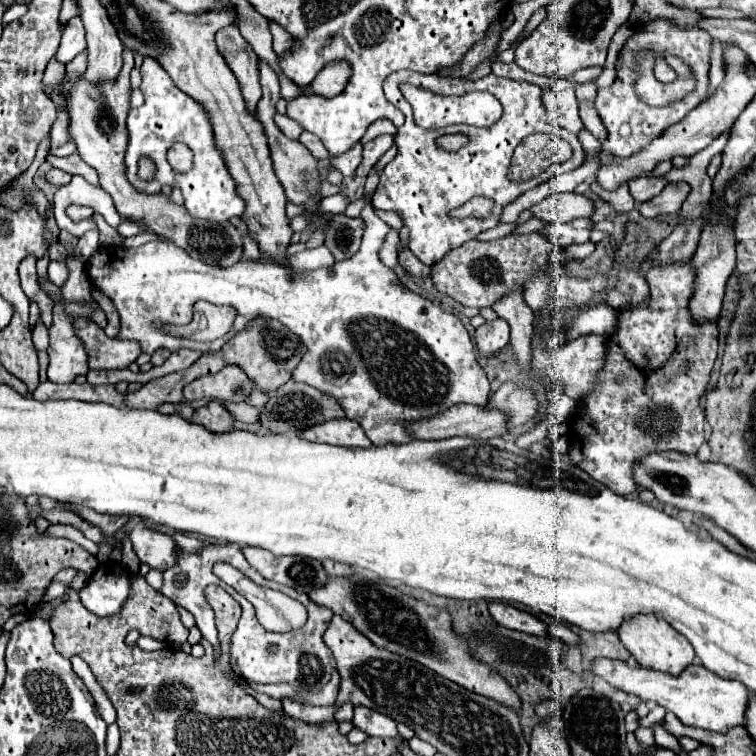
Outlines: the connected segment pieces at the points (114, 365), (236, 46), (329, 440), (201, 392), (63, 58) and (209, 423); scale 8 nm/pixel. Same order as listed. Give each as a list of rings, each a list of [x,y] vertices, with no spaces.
[[[77,318],[73,322],[73,330],[87,350],[87,364],[91,370],[121,370],[141,354],[137,342],[111,340],[87,318]]]
[[[237,26],[221,28],[215,38],[217,38],[219,52],[223,54],[231,72],[239,80],[249,114],[253,114],[255,106],[261,98],[261,84],[259,84],[259,70],[257,70],[259,58],[253,52],[251,44],[245,42],[245,38],[239,34]]]
[[[349,418],[343,420],[327,420],[303,432],[303,438],[311,442],[323,442],[333,446],[347,446],[347,448],[367,448],[371,440],[363,434],[363,428]]]
[[[225,366],[217,374],[193,380],[187,388],[183,388],[183,398],[197,400],[213,396],[229,402],[243,402],[253,392],[253,388],[253,382],[245,376],[245,372],[239,366]]]
[[[71,18],[67,22],[67,26],[63,28],[61,46],[59,46],[57,54],[55,54],[55,60],[67,66],[83,50],[85,50],[85,28],[83,28],[83,20],[81,18]]]
[[[213,400],[207,406],[195,410],[191,422],[199,424],[199,426],[207,428],[209,432],[215,432],[215,434],[223,434],[223,432],[229,432],[233,428],[231,414],[217,400]]]

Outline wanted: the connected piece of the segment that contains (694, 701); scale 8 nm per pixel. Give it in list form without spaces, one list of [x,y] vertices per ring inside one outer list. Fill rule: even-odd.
[[[601,658],[591,664],[591,672],[595,676],[605,678],[611,686],[619,690],[639,696],[643,702],[655,702],[663,706],[687,726],[703,728],[719,734],[725,734],[725,730],[731,730],[735,726],[745,726],[745,710],[751,698],[751,692],[747,690],[747,686],[735,680],[723,680],[699,664],[689,666],[681,676],[671,676],[665,672],[647,670],[643,666],[631,668],[627,662],[621,662],[621,660]]]

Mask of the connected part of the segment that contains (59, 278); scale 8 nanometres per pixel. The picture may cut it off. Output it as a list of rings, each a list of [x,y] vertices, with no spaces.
[[[49,262],[53,264],[53,270],[51,270],[51,282],[55,286],[63,286],[67,282],[67,276],[69,276],[69,268],[65,262]]]

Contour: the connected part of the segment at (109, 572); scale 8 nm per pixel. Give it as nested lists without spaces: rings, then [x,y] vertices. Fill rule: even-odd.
[[[101,562],[79,592],[83,606],[97,616],[117,614],[127,600],[131,580],[127,572],[113,562]]]

